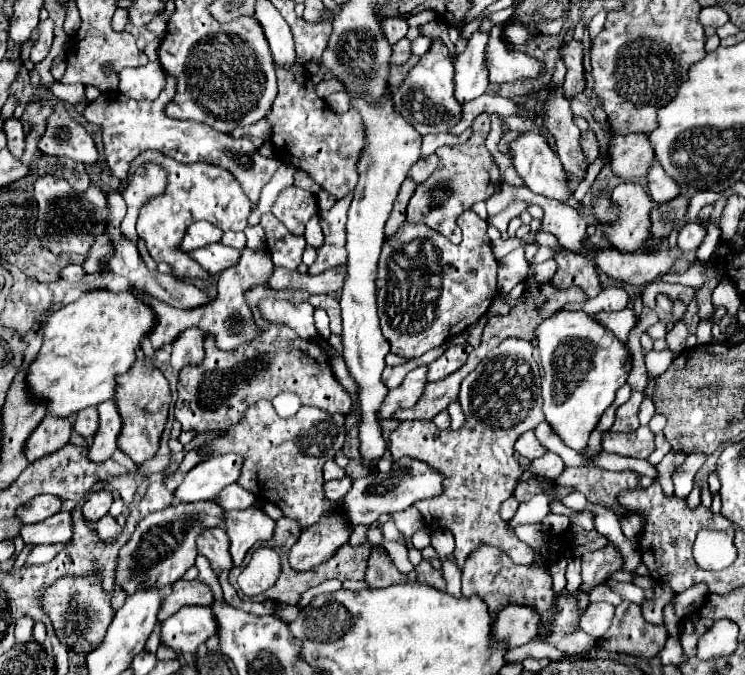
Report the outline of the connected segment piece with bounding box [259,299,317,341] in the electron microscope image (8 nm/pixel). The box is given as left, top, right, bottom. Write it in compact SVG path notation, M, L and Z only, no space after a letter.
M263 299L259 303L259 311L265 319L273 323L289 325L305 341L311 341L317 337L317 329L313 325L313 305L311 303L293 305L289 301Z

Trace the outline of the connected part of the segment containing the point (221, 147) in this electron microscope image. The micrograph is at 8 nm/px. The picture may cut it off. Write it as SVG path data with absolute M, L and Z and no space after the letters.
M162 67L165 74L166 85L161 95L155 101L133 101L121 95L119 91L107 91L101 93L97 101L91 101L85 109L85 117L89 123L97 123L103 129L103 145L105 145L105 161L111 167L113 175L119 179L125 179L129 163L145 149L157 149L165 153L167 157L173 157L181 163L211 163L227 169L235 175L235 179L241 183L245 195L257 203L259 193L265 183L273 177L273 173L279 169L281 161L277 157L263 157L259 149L251 143L251 139L241 137L235 139L227 133L215 131L213 127L199 123L199 121L179 121L165 115L165 99L176 93L176 79L169 75Z

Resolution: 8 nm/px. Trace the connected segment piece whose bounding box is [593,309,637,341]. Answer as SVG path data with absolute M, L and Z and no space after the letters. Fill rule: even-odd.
M623 309L617 313L597 313L593 317L609 331L613 331L621 341L627 341L627 333L637 325L637 317L633 309Z

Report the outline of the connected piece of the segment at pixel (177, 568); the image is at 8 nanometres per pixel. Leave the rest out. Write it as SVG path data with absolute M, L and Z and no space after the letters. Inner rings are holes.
M217 501L179 503L155 513L149 513L135 529L131 541L119 553L117 585L127 593L135 593L145 587L171 585L183 577L183 573L195 563L197 537L207 529L221 527L225 523L223 507Z

